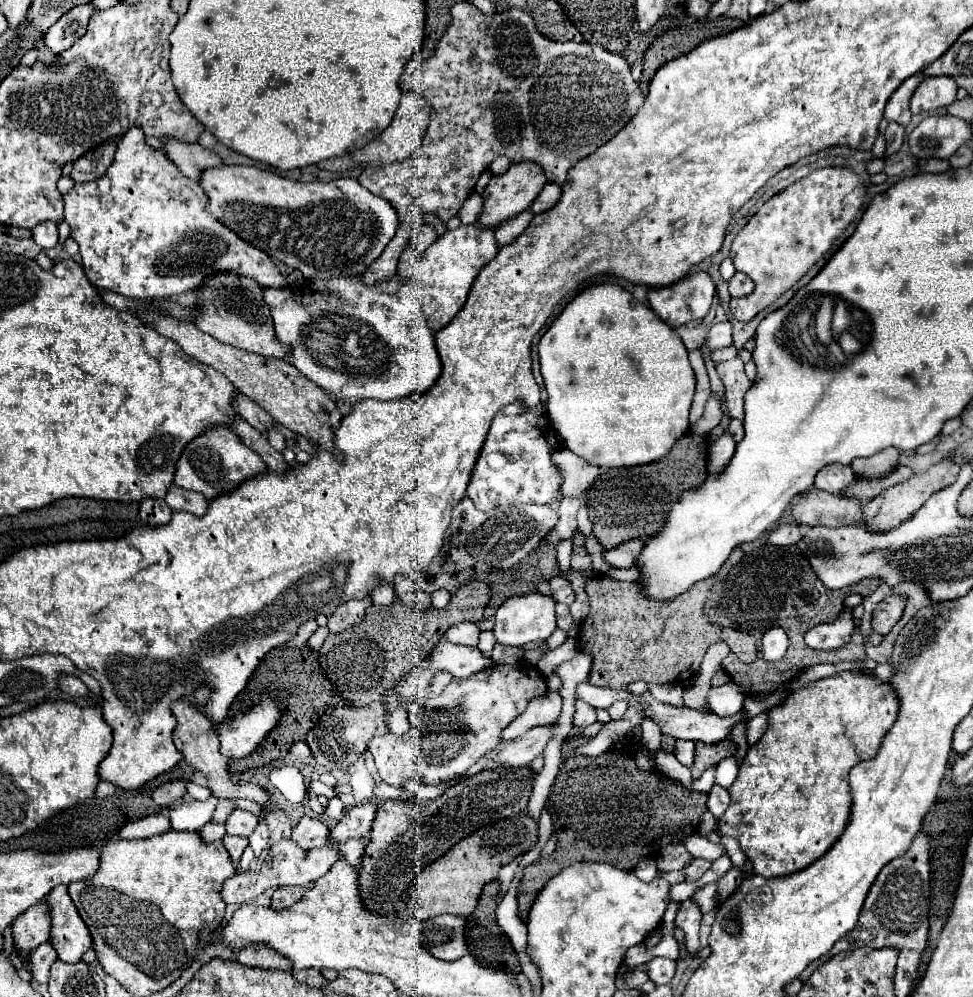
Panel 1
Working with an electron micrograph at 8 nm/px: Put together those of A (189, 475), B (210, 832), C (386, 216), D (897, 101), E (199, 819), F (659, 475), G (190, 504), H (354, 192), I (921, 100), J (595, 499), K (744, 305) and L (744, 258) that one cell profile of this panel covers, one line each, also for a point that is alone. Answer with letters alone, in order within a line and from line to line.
A
B
C H
D
E
F J
G
I
K L

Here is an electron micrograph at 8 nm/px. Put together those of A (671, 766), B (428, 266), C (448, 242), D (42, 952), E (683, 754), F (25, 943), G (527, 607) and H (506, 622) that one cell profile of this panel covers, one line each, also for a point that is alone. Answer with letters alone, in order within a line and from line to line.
A
B C
D
E
F
G H

